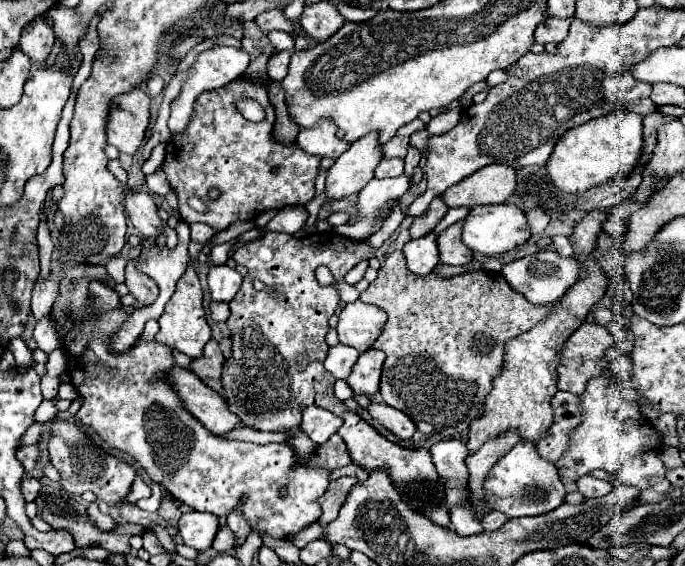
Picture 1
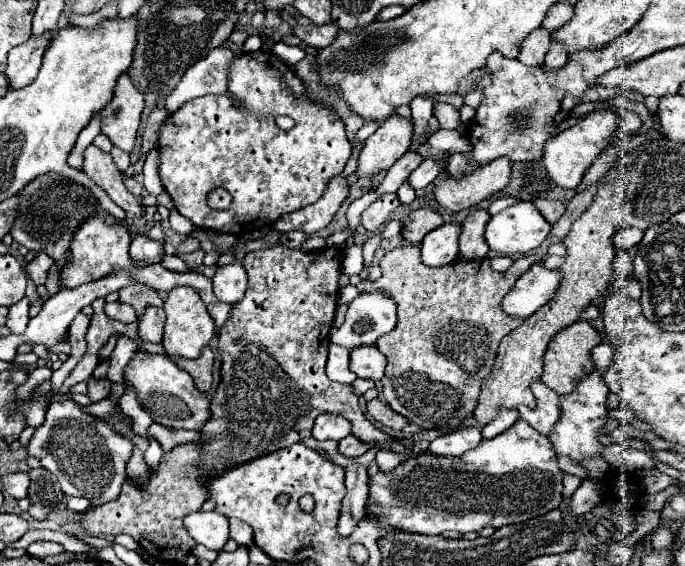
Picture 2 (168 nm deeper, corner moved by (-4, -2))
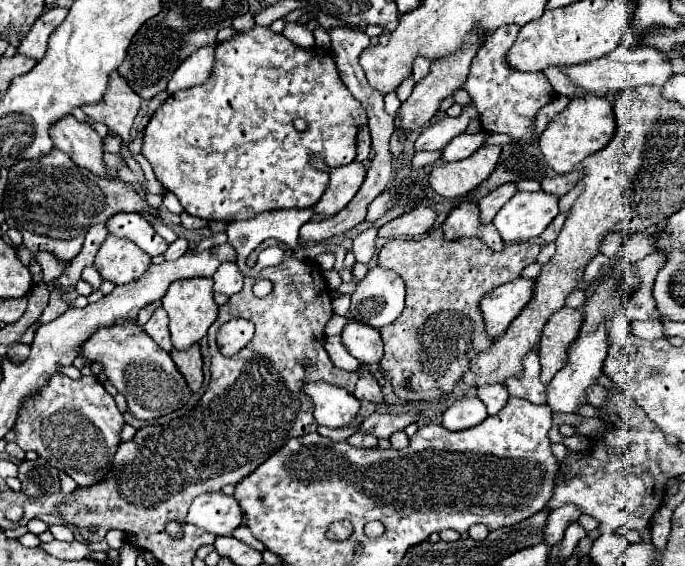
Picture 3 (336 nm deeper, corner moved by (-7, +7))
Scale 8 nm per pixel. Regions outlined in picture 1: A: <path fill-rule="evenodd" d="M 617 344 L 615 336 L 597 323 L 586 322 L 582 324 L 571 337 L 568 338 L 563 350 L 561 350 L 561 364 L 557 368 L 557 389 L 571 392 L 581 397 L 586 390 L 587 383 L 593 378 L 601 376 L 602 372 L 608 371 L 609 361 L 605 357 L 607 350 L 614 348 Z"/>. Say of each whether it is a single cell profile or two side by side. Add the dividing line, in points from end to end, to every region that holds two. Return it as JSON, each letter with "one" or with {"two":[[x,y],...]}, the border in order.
{"A":"one"}

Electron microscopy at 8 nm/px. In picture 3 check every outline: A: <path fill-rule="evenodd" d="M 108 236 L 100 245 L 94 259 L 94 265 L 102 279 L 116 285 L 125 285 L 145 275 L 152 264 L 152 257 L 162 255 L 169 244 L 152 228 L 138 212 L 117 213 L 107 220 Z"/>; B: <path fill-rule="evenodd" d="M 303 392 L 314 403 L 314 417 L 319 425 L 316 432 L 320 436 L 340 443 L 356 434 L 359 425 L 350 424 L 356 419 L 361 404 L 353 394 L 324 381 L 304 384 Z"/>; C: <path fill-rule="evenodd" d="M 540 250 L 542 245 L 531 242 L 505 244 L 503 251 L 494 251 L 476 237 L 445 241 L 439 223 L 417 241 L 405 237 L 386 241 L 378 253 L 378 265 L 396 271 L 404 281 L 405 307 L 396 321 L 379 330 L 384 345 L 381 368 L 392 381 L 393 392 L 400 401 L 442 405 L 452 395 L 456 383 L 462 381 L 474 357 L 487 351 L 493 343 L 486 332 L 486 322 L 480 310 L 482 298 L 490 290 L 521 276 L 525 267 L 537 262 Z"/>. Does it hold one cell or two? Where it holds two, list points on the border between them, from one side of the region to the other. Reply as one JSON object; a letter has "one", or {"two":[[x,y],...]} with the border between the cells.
{"A":{"two":[[109,234],[127,238],[151,257]]},"B":{"two":[[319,425],[331,428],[338,428],[347,424],[350,426]]},"C":"one"}

